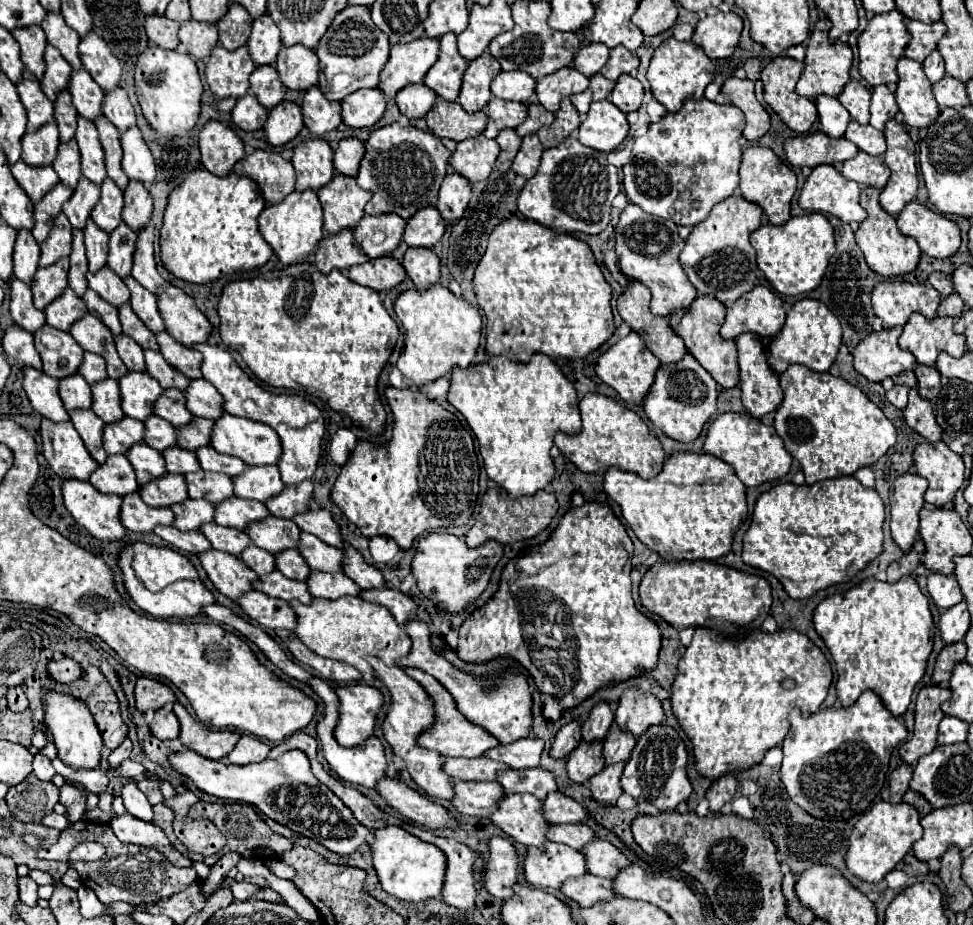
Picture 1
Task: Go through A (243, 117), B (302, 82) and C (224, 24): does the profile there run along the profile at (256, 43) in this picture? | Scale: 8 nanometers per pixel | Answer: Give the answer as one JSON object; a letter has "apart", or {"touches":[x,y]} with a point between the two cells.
{"A":"apart","B":{"touches":[277,54]},"C":{"touches":[250,31]}}

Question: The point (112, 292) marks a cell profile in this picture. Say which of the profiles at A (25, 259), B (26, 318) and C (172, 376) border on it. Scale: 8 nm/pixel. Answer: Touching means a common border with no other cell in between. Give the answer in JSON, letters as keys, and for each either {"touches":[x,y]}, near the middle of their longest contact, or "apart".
{"A":"apart","B":"apart","C":"apart"}

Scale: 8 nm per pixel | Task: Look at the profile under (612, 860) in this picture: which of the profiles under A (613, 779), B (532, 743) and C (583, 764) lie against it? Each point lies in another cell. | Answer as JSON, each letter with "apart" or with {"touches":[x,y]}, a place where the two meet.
{"A":"apart","B":"apart","C":"apart"}

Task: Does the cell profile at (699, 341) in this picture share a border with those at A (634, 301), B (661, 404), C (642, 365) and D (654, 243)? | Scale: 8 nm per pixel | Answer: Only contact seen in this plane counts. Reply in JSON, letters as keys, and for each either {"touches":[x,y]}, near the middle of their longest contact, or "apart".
{"A":{"touches":[677,334]},"B":{"touches":[704,368]},"C":"apart","D":{"touches":[682,308]}}

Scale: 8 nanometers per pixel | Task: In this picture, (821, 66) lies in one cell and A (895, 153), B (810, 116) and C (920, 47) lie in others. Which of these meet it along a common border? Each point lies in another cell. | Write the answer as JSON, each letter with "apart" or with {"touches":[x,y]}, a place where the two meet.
{"A":"apart","B":{"touches":[796,84]},"C":"apart"}

